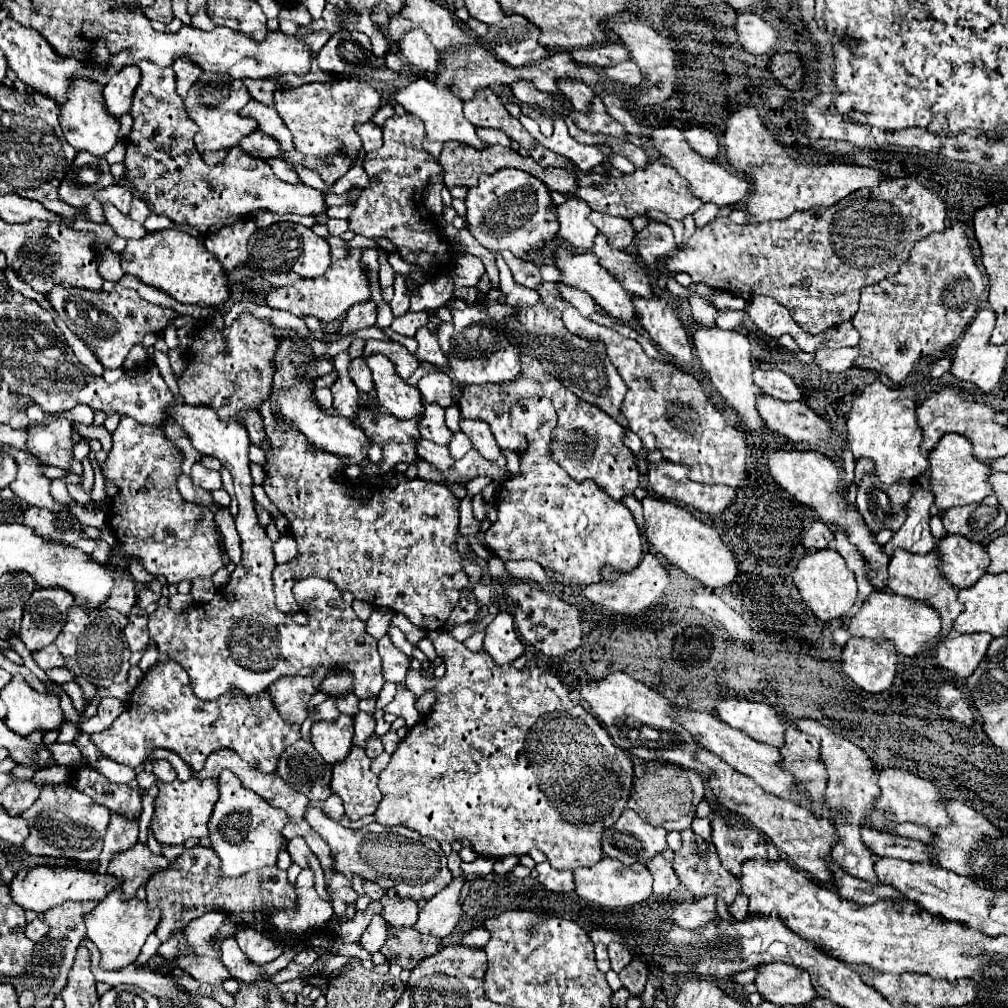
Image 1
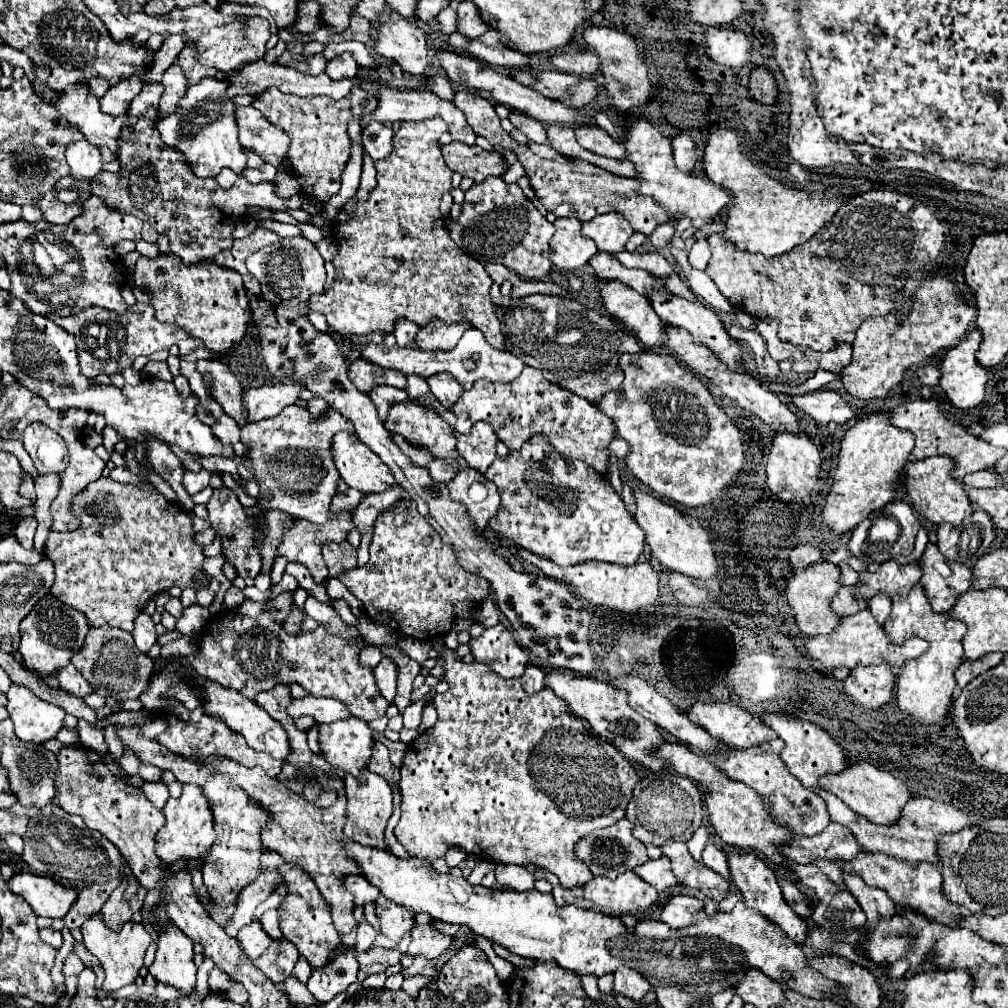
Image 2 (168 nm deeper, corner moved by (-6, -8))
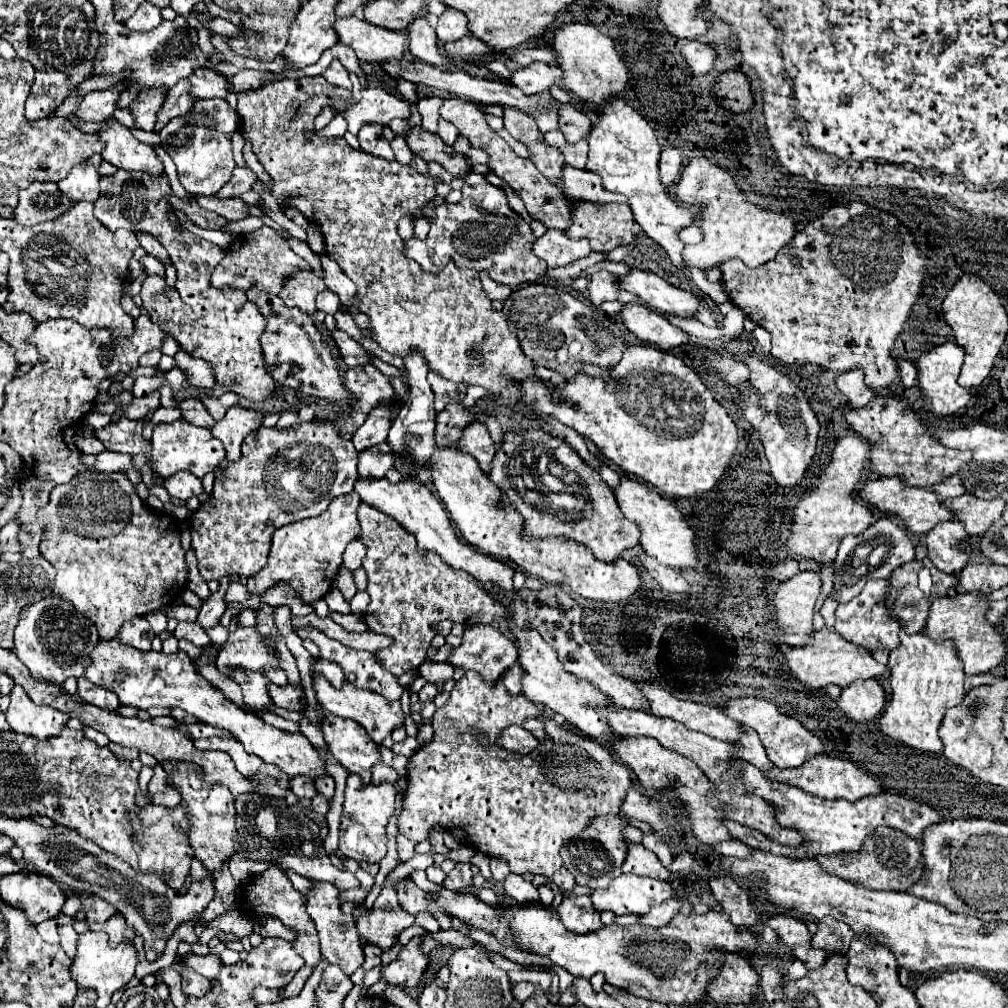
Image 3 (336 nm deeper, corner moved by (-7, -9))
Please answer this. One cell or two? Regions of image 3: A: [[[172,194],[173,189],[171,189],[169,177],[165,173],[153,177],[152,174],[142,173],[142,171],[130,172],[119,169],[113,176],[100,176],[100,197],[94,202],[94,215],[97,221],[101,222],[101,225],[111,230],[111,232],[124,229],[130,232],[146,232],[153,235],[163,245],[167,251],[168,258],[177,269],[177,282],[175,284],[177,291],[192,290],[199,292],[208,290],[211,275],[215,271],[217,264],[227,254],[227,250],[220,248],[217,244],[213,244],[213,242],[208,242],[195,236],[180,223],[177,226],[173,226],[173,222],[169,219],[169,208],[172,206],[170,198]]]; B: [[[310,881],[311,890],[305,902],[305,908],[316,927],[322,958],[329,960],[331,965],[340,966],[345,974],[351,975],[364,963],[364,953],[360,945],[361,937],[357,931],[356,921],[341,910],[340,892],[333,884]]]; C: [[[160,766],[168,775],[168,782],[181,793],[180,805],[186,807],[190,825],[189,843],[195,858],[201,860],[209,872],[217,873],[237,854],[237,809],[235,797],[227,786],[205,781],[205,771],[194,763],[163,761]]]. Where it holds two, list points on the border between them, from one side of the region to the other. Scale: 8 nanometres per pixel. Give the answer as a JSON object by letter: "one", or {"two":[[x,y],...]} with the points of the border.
{"A":"one","B":"one","C":"one"}

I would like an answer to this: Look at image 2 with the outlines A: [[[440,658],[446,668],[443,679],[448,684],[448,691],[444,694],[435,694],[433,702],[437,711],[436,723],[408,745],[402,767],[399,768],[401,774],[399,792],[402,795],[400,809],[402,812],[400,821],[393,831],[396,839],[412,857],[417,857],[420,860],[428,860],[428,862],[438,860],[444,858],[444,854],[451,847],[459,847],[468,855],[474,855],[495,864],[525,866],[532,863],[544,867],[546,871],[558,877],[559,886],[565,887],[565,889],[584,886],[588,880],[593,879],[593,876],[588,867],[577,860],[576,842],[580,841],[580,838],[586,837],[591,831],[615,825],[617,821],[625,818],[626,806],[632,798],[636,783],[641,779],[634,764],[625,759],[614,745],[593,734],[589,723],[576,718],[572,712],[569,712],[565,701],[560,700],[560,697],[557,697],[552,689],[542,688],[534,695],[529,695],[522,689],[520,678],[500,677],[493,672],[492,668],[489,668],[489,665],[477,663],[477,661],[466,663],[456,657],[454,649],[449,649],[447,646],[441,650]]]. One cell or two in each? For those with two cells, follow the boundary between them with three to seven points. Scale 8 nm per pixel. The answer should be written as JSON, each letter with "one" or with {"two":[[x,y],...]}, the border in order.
{"A":"one"}

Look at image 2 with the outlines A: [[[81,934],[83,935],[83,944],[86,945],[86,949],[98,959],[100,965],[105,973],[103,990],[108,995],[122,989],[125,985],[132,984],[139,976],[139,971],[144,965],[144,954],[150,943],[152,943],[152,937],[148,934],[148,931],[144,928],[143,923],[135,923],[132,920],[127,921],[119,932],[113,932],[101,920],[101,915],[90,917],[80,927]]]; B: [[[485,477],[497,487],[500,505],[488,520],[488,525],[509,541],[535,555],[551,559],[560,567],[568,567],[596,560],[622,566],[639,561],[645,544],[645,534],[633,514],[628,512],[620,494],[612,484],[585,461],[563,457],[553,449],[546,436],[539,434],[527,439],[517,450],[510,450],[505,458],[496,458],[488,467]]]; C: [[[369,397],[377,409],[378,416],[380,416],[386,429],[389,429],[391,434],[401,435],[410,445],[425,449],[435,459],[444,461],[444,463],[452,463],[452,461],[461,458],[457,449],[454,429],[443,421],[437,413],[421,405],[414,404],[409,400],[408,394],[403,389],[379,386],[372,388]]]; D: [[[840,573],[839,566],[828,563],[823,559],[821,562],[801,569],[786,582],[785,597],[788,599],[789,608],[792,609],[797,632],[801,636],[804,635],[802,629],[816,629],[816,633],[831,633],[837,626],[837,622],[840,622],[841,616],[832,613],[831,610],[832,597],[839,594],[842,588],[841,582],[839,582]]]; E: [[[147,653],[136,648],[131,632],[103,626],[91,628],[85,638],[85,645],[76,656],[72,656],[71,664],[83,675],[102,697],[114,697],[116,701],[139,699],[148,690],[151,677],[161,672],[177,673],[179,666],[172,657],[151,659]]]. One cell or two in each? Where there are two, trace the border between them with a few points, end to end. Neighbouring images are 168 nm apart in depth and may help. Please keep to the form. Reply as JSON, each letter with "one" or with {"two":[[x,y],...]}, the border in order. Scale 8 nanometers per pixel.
{"A":"one","B":"one","C":{"two":[[408,401],[396,404],[388,412],[385,422]]},"D":"one","E":"one"}

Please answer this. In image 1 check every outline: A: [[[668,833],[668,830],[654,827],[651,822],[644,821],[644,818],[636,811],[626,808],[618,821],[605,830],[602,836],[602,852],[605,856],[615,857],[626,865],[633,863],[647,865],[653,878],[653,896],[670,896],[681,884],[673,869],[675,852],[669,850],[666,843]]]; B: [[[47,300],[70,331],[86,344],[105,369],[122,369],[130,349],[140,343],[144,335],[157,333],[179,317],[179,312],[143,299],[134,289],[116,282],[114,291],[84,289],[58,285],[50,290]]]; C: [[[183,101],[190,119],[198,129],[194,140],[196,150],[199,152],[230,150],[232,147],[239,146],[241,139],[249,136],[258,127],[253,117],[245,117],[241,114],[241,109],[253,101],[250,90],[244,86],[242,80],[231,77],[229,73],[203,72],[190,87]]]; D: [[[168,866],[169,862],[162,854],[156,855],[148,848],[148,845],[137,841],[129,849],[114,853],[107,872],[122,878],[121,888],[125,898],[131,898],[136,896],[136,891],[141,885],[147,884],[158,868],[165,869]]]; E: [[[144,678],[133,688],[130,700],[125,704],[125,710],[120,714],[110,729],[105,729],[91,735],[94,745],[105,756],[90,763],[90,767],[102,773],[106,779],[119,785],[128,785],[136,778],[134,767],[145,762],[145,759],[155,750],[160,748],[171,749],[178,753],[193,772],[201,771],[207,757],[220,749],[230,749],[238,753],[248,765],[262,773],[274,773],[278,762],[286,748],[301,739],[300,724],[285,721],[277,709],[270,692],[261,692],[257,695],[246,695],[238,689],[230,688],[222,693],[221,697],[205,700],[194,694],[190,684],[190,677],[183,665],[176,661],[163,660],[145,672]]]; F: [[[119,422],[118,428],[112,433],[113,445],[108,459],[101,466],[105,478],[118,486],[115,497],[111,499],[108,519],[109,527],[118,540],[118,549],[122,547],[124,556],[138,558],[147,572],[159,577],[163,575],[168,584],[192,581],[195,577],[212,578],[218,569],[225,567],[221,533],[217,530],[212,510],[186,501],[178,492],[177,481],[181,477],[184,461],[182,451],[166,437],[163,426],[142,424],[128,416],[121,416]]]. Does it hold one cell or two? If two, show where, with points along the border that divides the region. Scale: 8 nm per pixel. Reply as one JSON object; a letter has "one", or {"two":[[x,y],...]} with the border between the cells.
{"A":{"two":[[668,850],[655,855],[647,865]]},"B":"one","C":"one","D":"one","E":{"two":[[105,756],[121,764],[127,764],[132,768]]},"F":"one"}

